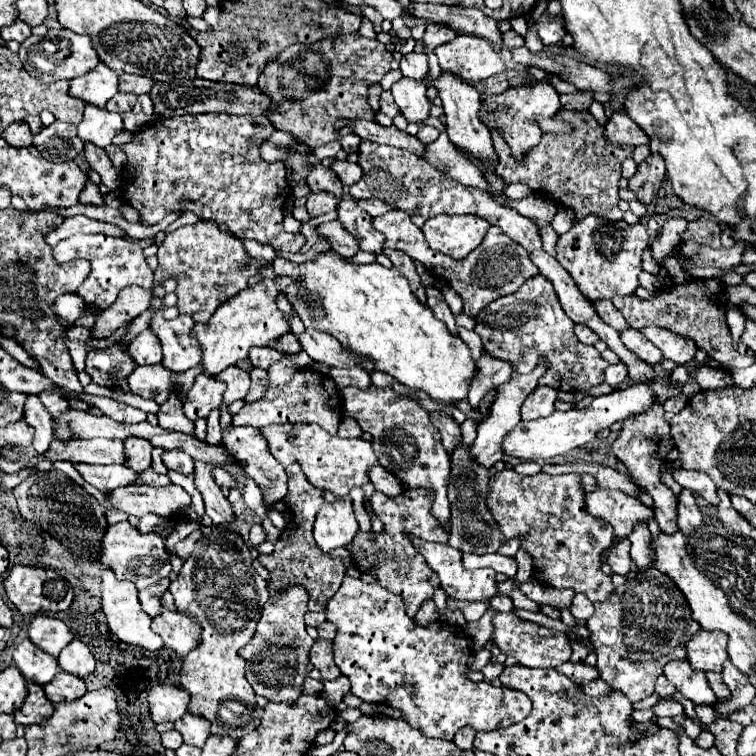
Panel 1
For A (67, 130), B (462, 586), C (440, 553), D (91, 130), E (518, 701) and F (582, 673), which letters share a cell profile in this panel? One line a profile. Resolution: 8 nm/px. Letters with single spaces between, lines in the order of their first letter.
A
B C
D
E
F

